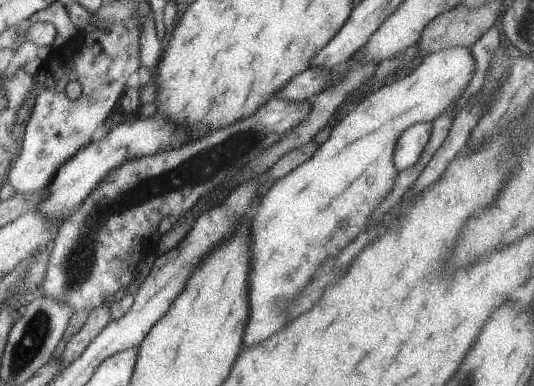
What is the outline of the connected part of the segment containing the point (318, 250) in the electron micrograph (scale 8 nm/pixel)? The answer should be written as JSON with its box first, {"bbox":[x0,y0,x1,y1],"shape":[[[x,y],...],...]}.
{"bbox":[242,47,474,347],"shape":[[[453,47],[453,48],[444,48],[438,50],[437,52],[432,52],[431,54],[426,54],[422,56],[421,62],[414,67],[413,70],[402,77],[398,81],[387,81],[385,85],[380,87],[376,92],[368,95],[368,97],[363,97],[354,109],[346,113],[338,122],[335,123],[332,127],[330,134],[326,141],[319,145],[313,152],[312,155],[305,159],[300,165],[297,165],[292,171],[289,171],[286,175],[283,175],[281,178],[278,178],[276,182],[272,183],[268,189],[266,189],[263,195],[260,197],[260,203],[257,205],[256,213],[253,213],[251,220],[249,221],[249,270],[247,277],[247,302],[248,302],[248,321],[246,321],[246,327],[244,327],[244,337],[242,337],[242,343],[246,347],[252,347],[264,339],[268,339],[274,331],[278,331],[280,327],[286,325],[286,309],[290,305],[290,301],[302,291],[302,287],[310,281],[312,273],[318,269],[318,265],[322,261],[328,261],[332,255],[338,255],[338,251],[344,249],[344,245],[348,245],[360,231],[364,231],[369,226],[369,217],[371,213],[378,207],[378,204],[387,196],[387,193],[390,193],[392,189],[394,180],[398,175],[398,170],[394,167],[392,154],[394,146],[397,143],[397,139],[400,137],[400,134],[405,130],[411,127],[411,125],[417,124],[418,122],[428,122],[434,121],[444,110],[447,110],[449,106],[453,105],[453,102],[456,102],[460,97],[460,94],[468,81],[472,77],[474,71],[474,58],[470,54],[470,47]]]}

